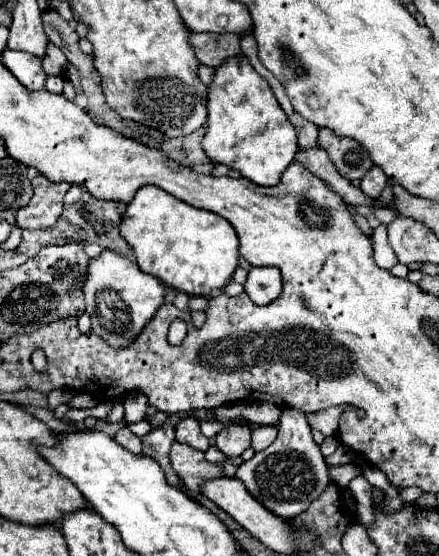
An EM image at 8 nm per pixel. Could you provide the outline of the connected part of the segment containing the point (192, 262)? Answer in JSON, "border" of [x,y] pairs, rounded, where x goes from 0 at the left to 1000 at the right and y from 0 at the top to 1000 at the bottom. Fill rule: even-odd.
{"border":[[[353,335],[317,338],[298,367],[285,374],[271,414],[303,446],[312,478],[330,493],[426,529],[490,529],[526,504],[526,493],[540,482],[544,435],[526,403],[485,381],[435,374]]]}

